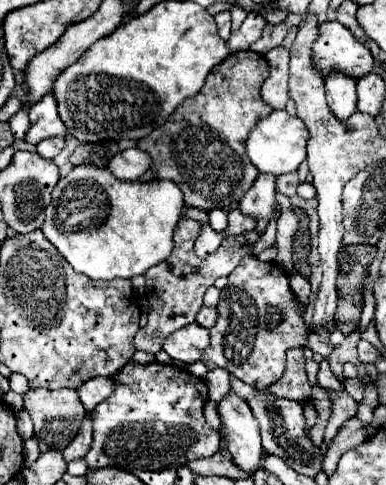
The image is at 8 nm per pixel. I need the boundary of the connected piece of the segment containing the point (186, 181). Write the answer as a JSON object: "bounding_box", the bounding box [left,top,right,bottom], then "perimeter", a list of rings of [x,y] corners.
{"bounding_box":[137,50,271,212],"perimeter":[[[251,50],[229,54],[223,64],[213,68],[197,96],[185,100],[169,116],[167,124],[137,142],[137,148],[153,160],[149,170],[155,178],[175,182],[183,192],[187,208],[203,212],[215,208],[231,210],[257,180],[259,172],[245,152],[245,142],[257,120],[271,114],[271,108],[259,94],[267,76],[269,64],[265,56]]]}

